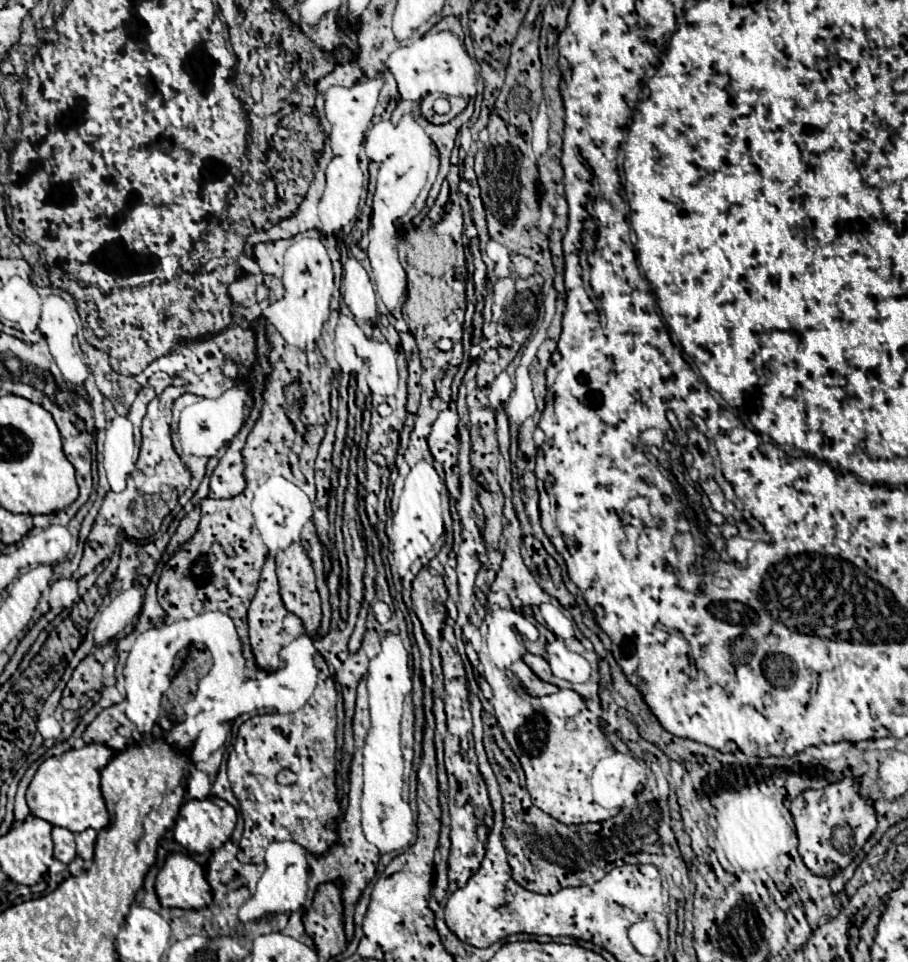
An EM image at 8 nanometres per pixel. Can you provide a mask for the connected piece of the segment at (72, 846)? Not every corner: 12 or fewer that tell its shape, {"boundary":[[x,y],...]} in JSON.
{"boundary":[[54,826],[54,856],[68,864],[76,858],[74,834]]}

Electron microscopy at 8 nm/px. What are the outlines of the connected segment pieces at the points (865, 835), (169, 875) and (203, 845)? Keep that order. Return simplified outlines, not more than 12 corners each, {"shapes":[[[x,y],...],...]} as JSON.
{"shapes":[[[852,780],[792,802],[816,876],[846,868],[878,826]],[[170,854],[156,878],[164,908],[202,910],[212,888],[198,862]],[[216,796],[184,802],[174,838],[188,852],[218,850],[236,810]]]}

